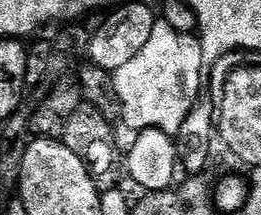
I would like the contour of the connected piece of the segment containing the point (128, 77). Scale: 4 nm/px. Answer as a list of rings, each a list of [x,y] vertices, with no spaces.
[[[162,21],[155,22],[153,34],[145,44],[145,49],[141,49],[141,53],[137,53],[137,57],[133,57],[133,61],[128,61],[122,69],[113,72],[117,97],[121,97],[122,126],[132,127],[132,132],[135,133],[157,129],[175,137],[189,116],[190,110],[193,109],[200,91],[204,90],[202,71],[204,67],[203,45],[195,35],[177,33],[173,25]]]

